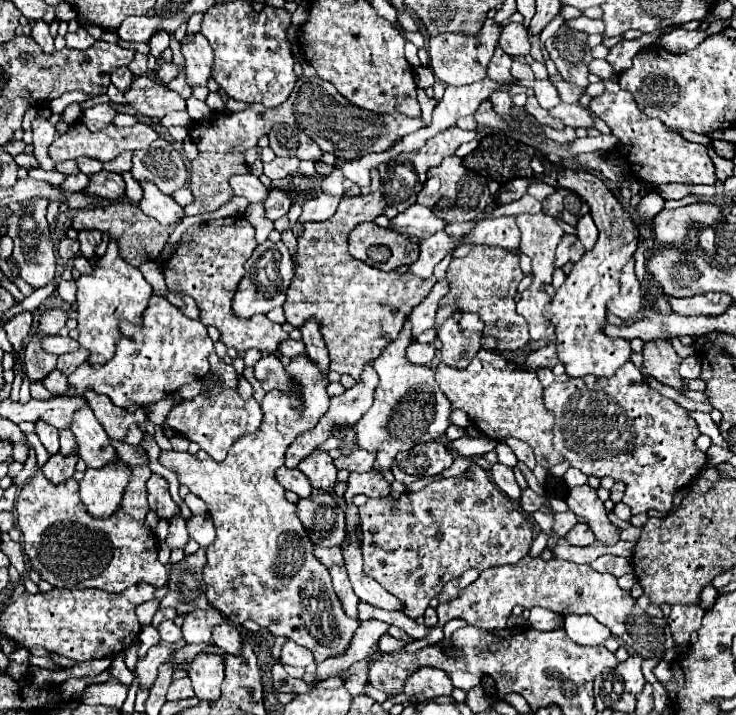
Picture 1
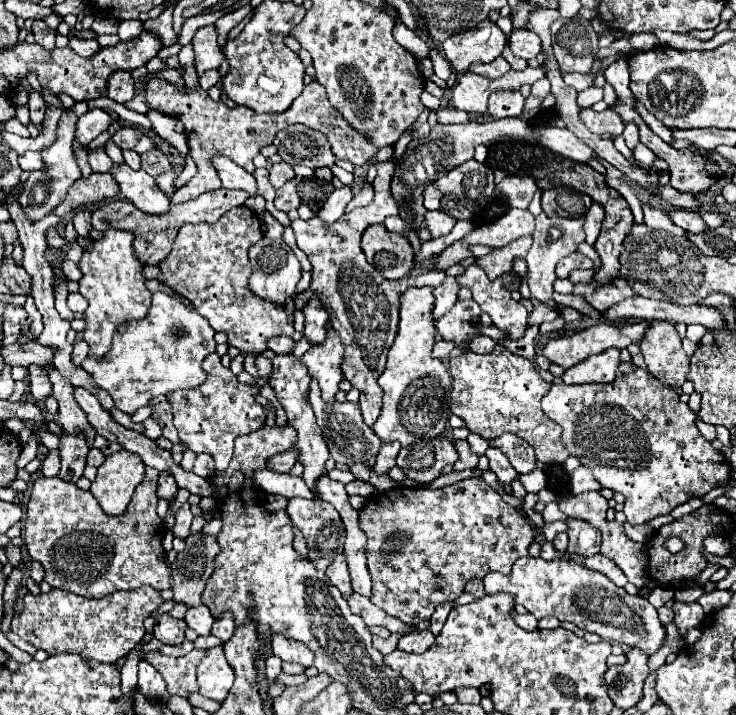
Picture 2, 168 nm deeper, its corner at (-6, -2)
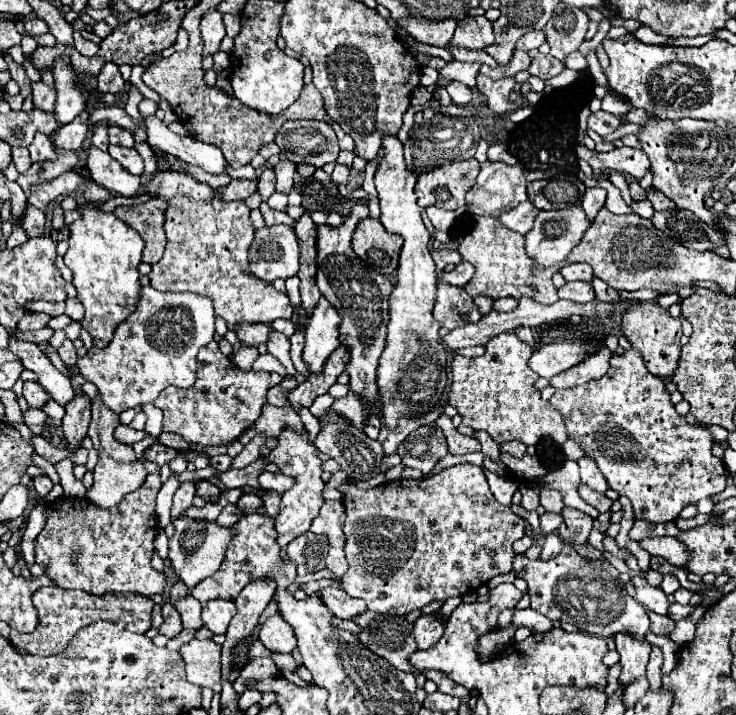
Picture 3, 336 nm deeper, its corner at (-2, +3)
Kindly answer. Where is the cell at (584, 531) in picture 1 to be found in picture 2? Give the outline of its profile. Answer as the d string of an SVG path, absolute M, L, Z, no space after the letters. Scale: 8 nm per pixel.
M567 518L567 534L569 534L569 546L567 552L571 554L581 554L581 556L595 556L599 554L601 546L601 532L593 528L589 522L577 520L577 518Z

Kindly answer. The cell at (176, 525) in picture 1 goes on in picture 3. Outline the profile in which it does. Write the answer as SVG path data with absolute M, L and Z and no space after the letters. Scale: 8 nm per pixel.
M195 481L181 483L181 487L175 491L175 497L173 497L171 515L173 517L181 517L183 511L193 505L193 497L195 497Z

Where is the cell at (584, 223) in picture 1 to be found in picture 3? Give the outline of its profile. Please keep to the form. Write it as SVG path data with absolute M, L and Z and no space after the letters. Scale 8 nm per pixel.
M597 187L597 189L587 189L587 193L583 195L581 205L583 205L583 209L585 209L585 213L587 213L587 217L589 217L591 221L595 219L597 211L605 205L605 197L607 197L607 193L605 193L605 189L601 189L601 187Z

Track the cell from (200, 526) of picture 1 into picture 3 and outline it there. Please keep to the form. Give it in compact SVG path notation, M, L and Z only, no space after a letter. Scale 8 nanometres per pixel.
M225 505L223 511L221 511L221 515L217 517L217 523L223 525L223 527L231 527L231 525L237 523L241 517L243 517L243 513L241 513L241 509L239 509L237 505Z

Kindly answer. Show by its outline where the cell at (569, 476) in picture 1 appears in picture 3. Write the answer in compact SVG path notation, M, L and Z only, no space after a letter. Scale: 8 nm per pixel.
M581 457L577 463L579 463L579 467L581 467L581 483L589 485L591 489L595 489L595 491L599 491L599 493L605 493L605 491L609 489L605 477L601 475L601 471L599 471L599 467L593 463L593 459Z

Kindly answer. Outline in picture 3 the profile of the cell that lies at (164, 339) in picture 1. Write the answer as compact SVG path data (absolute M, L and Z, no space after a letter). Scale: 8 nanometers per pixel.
M141 287L139 291L141 293L139 293L139 303L135 313L117 327L113 341L103 349L91 347L87 355L77 361L81 375L99 389L99 393L103 395L103 403L115 413L121 413L125 409L131 409L143 403L153 403L159 397L159 393L169 385L191 387L195 383L195 363L197 363L195 357L201 347L213 341L213 335L215 335L215 325L213 325L215 313L213 313L211 299L195 293L157 291L153 287Z

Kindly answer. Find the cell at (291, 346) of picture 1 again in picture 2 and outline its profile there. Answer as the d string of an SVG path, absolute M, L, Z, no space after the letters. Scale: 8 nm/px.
M277 336L277 338L271 338L267 342L267 346L275 352L275 354L291 354L293 348L295 348L295 340L293 338L287 338L287 336Z

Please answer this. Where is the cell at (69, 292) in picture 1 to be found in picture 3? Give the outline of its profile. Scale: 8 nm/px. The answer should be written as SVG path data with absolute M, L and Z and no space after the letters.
M67 299L67 309L65 309L65 315L71 317L73 321L81 321L83 319L83 305L79 303L79 299Z

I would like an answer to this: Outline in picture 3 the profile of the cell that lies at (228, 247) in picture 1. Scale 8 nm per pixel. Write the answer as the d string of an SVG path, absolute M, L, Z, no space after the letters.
M157 157L157 173L147 183L145 193L153 199L167 199L165 211L165 255L153 265L149 279L159 291L193 291L209 297L215 313L233 329L237 323L273 323L275 319L291 319L293 307L289 297L271 283L255 279L247 267L247 251L253 241L255 227L249 219L245 201L223 203L219 191L195 181L179 169L163 167Z

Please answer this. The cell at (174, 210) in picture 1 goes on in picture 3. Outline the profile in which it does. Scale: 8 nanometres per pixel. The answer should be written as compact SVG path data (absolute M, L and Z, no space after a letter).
M89 147L89 157L87 157L87 169L91 173L91 179L109 189L111 193L123 195L123 197L135 197L139 189L139 177L127 173L115 159L111 159L109 153L99 151L97 147Z

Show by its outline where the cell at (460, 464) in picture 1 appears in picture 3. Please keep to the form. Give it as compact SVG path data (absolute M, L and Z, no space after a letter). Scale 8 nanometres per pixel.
M445 413L435 421L441 429L443 429L443 435L447 439L447 449L451 455L463 455L463 453L473 453L473 451L481 451L481 445L475 437L465 437L461 433L457 433L457 429L453 427L451 423L451 417L447 417Z

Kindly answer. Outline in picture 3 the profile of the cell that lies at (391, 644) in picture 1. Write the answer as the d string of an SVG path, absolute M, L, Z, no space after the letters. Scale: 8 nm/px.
M433 613L433 615L421 615L415 621L413 635L417 639L419 649L429 649L439 641L443 631L445 631L445 617L441 613Z

